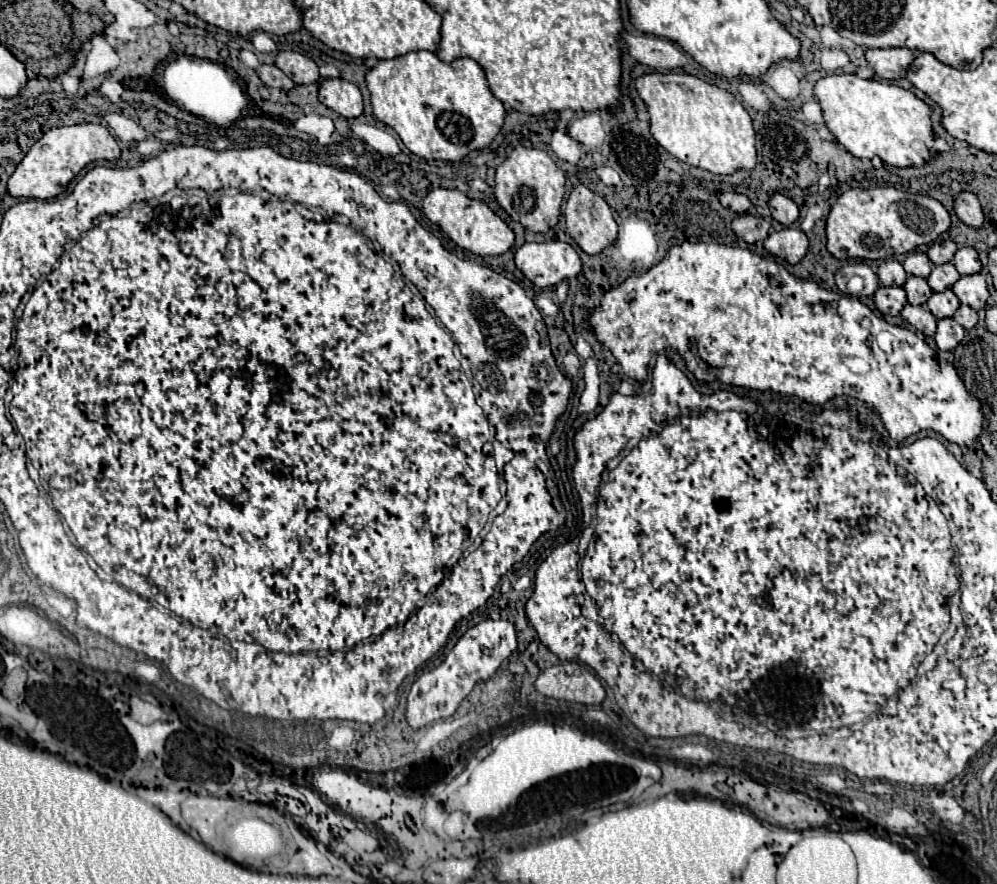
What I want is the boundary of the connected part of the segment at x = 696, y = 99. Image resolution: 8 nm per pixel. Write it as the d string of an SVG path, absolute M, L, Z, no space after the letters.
M673 71L643 75L637 79L637 91L649 107L653 137L679 161L715 175L731 175L739 169L751 171L755 167L757 137L751 117L729 91Z

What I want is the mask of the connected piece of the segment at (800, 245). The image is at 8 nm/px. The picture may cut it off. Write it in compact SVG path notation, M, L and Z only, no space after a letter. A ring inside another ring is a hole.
M785 227L781 231L771 233L765 239L763 249L765 249L765 253L783 259L789 265L795 265L805 257L805 253L809 249L809 241L807 241L807 235L801 229Z

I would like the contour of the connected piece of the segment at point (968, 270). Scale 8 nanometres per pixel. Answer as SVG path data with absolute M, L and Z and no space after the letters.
M961 247L953 257L953 265L961 275L975 275L981 271L981 261L977 257L977 251L971 247Z

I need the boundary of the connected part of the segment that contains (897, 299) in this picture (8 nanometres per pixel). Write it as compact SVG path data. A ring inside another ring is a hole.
M879 287L877 293L875 293L875 297L873 297L873 301L875 301L875 307L877 307L885 317L887 317L887 315L895 317L895 315L899 315L901 309L905 307L907 295L905 295L903 287Z

